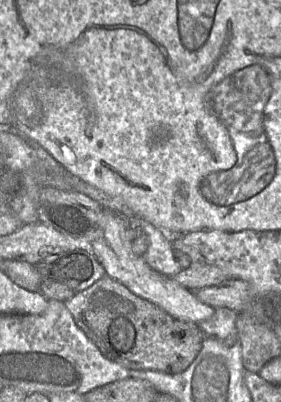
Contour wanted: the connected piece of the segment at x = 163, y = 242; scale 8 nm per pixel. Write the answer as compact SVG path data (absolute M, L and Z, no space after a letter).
M141 220L140 226L148 238L147 250L142 255L146 263L168 277L182 271L176 260L170 235L144 220Z

